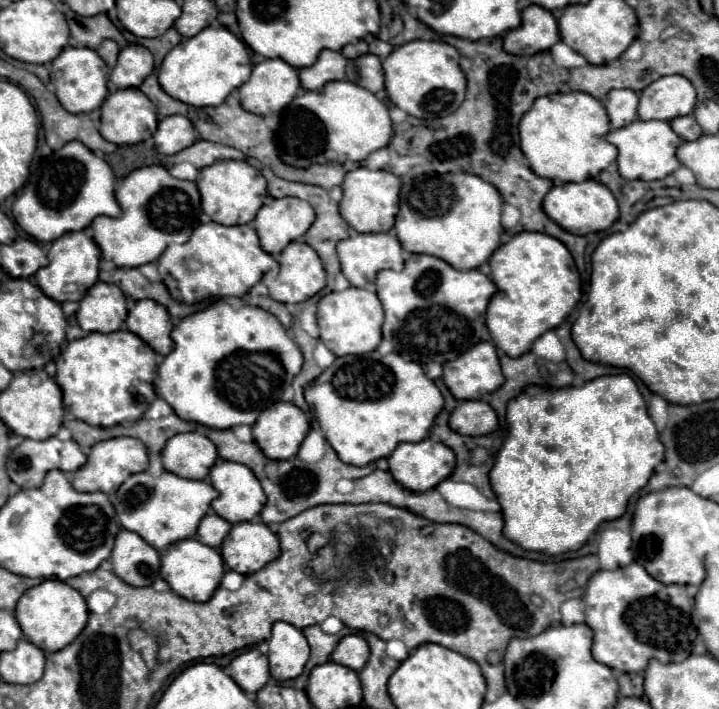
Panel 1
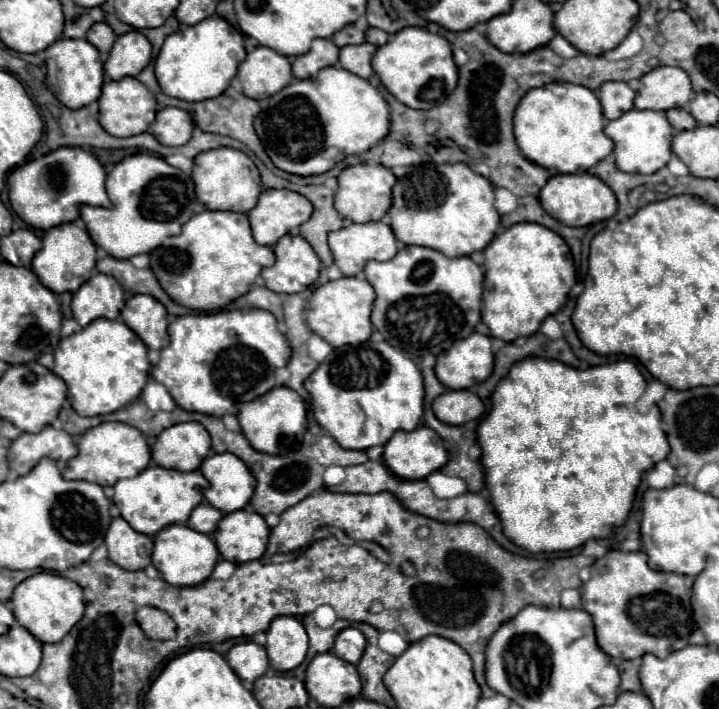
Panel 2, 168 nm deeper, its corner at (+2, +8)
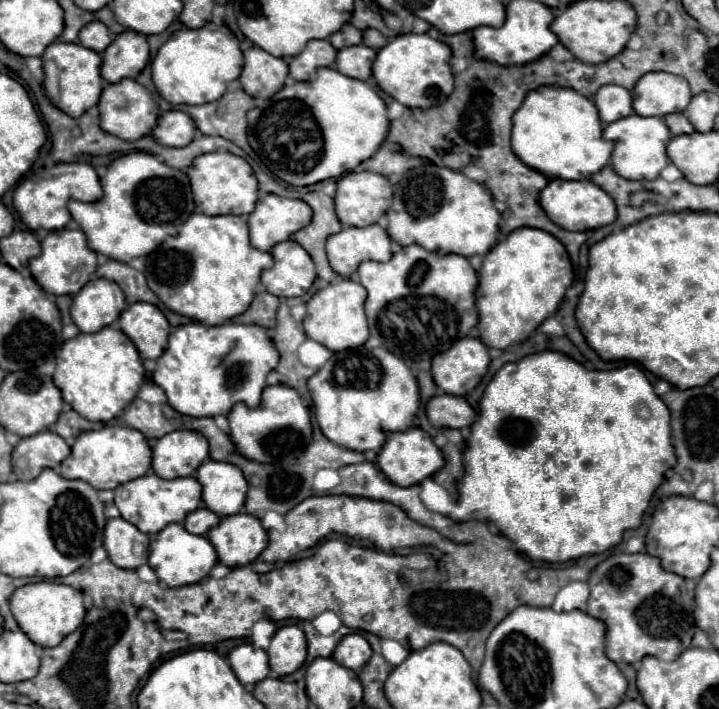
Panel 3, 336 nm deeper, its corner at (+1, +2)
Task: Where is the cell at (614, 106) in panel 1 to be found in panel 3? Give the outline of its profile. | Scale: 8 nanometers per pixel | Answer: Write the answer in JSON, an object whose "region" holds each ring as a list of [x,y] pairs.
{"region":[[[603,85],[595,93],[595,105],[603,123],[613,123],[615,119],[627,117],[633,113],[633,97],[621,85]]]}

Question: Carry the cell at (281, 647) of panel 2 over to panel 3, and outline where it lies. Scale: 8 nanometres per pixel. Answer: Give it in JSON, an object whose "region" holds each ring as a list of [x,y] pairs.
{"region":[[[297,625],[281,627],[271,639],[267,655],[273,673],[277,673],[279,677],[297,671],[307,657],[307,641],[303,631]]]}

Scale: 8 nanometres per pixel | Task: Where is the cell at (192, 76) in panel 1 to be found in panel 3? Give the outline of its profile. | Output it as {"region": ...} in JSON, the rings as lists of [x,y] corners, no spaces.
{"region":[[[207,23],[201,29],[181,29],[169,37],[151,63],[153,83],[161,97],[173,105],[205,105],[217,101],[231,81],[239,77],[243,53],[239,39],[227,25]]]}

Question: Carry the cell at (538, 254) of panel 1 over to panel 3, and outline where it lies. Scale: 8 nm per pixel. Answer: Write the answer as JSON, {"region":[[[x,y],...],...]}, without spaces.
{"region":[[[519,227],[505,237],[505,241],[497,243],[483,261],[479,269],[479,289],[477,289],[477,311],[479,311],[479,331],[481,341],[487,347],[505,349],[511,343],[525,341],[547,317],[551,317],[561,305],[567,287],[573,283],[573,267],[565,247],[547,231],[533,227]]]}

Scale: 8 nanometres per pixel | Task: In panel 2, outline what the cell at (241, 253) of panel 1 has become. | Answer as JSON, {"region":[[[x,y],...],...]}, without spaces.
{"region":[[[202,211],[190,217],[186,225],[182,225],[182,233],[178,237],[166,237],[162,245],[150,253],[150,261],[150,269],[154,271],[156,279],[160,281],[162,289],[170,295],[172,301],[196,311],[218,311],[230,305],[234,299],[242,297],[242,293],[250,291],[262,267],[270,267],[274,263],[274,251],[270,247],[258,245],[252,239],[246,213]]]}

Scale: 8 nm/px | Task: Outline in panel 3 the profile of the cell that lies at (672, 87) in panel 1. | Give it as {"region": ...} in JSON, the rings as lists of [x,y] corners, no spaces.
{"region":[[[647,73],[633,89],[633,109],[637,115],[665,117],[685,111],[691,101],[689,83],[673,73]]]}

